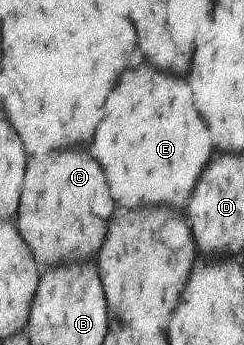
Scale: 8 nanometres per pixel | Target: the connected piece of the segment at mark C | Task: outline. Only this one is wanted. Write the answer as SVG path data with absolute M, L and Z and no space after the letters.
M66 148L62 154L60 150L50 150L34 156L28 164L18 228L34 248L38 264L68 266L66 262L92 258L100 250L106 238L106 222L114 208L116 202L110 196L104 170L92 154L84 148Z

